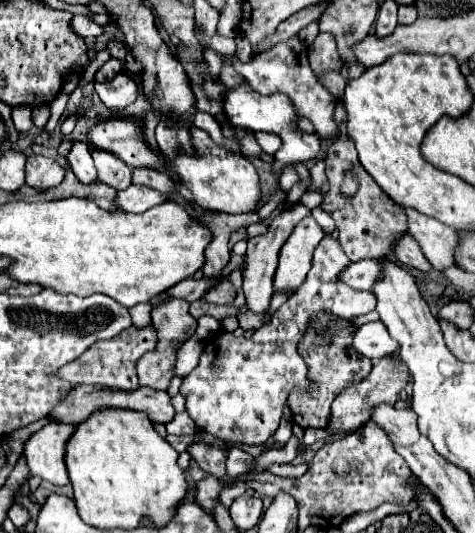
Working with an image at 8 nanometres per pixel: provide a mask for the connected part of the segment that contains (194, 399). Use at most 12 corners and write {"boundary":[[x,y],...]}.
{"boundary":[[324,236],[304,284],[248,338],[220,332],[180,394],[198,430],[264,444],[320,310],[356,318],[374,292]]}

